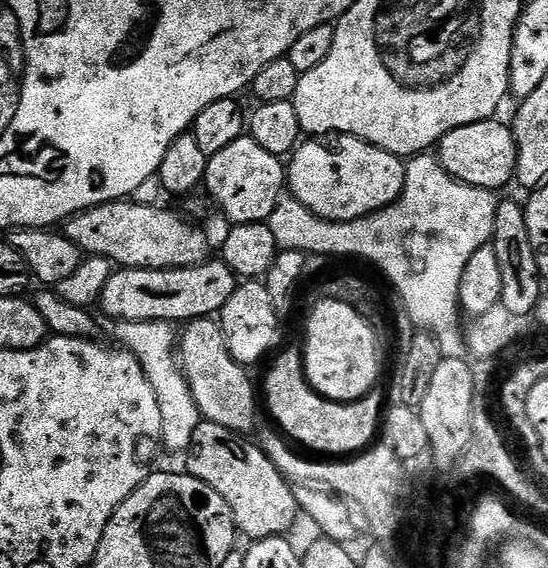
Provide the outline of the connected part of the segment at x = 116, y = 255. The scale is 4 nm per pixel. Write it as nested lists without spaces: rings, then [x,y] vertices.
[[[136,201],[97,203],[67,220],[63,224],[62,233],[67,239],[74,241],[74,245],[78,245],[85,256],[105,255],[120,269],[174,269],[209,262],[208,235],[202,228],[195,227],[190,220],[183,219],[164,207],[132,202]]]

